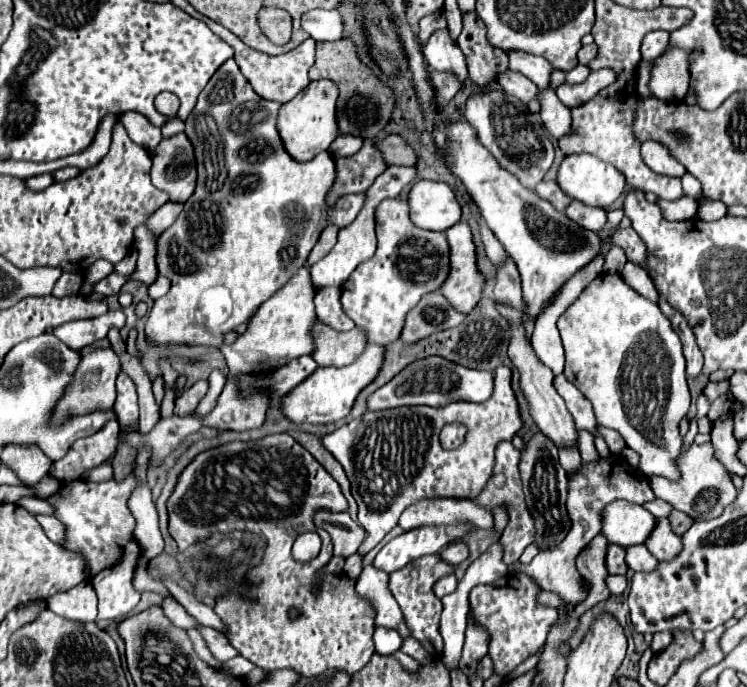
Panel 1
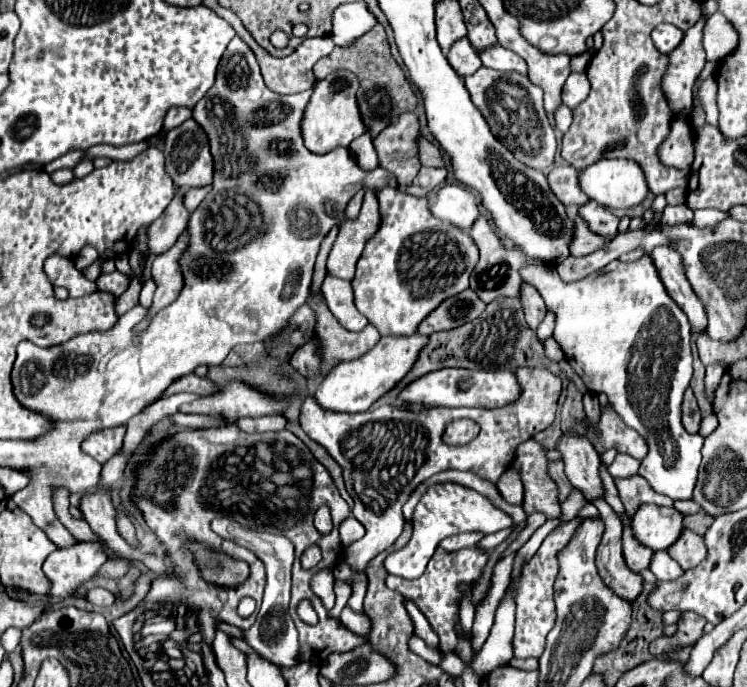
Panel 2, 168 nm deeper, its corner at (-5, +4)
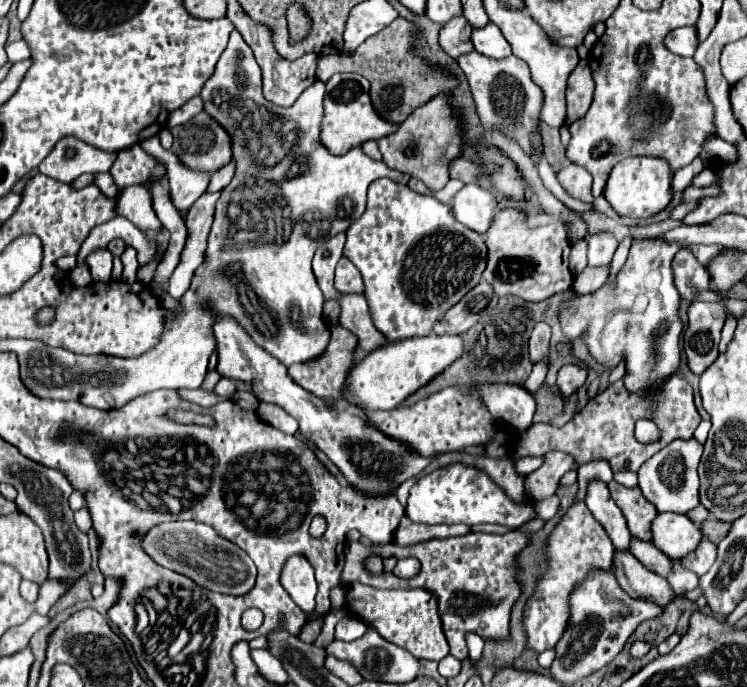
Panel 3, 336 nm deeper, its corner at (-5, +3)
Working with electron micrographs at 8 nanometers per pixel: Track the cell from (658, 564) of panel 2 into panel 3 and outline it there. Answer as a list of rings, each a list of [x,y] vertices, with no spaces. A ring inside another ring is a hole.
[[[671,560],[671,570],[667,574],[667,582],[675,594],[683,594],[683,592],[697,588],[697,580],[699,578],[693,572],[685,570],[677,560]]]

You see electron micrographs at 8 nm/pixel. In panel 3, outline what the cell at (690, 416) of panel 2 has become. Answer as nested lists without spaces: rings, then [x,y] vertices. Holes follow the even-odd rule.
[[[675,376],[655,392],[639,392],[629,394],[623,386],[623,380],[611,384],[607,390],[599,392],[595,398],[587,402],[563,428],[555,428],[549,424],[533,424],[529,430],[519,434],[515,442],[513,456],[543,456],[547,450],[561,450],[575,458],[575,462],[587,464],[591,460],[607,460],[613,472],[623,470],[623,462],[631,462],[631,470],[639,470],[639,466],[659,452],[659,442],[641,444],[635,434],[633,426],[639,418],[653,418],[661,430],[661,438],[675,440],[675,438],[691,438],[701,416],[693,404],[693,388],[683,378]]]

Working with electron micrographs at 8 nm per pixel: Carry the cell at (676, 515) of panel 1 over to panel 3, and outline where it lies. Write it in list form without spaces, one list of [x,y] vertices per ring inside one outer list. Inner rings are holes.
[[[709,518],[709,520],[705,520],[705,522],[699,526],[699,530],[703,532],[703,536],[705,536],[707,540],[711,540],[713,544],[719,544],[719,542],[725,538],[725,534],[727,534],[729,524],[727,524],[727,522],[719,522],[719,520],[715,520],[715,518]]]

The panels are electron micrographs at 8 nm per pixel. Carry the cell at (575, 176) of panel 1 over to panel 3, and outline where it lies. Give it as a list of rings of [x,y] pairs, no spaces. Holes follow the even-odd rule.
[[[631,156],[621,160],[609,174],[607,186],[605,186],[605,200],[611,204],[611,208],[629,218],[649,218],[663,210],[671,200],[671,172],[665,160],[661,158],[649,158],[649,156]]]

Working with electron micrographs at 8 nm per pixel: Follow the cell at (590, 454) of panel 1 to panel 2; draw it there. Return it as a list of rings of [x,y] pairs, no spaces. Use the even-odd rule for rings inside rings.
[[[595,501],[599,507],[605,531],[596,552],[596,565],[599,575],[609,589],[613,589],[619,597],[635,601],[643,591],[643,577],[639,573],[629,571],[623,549],[621,549],[621,519],[607,505],[607,501]]]

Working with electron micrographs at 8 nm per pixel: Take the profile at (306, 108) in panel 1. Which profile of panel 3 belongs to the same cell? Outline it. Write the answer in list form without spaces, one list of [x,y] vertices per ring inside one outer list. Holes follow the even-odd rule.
[[[333,74],[327,82],[327,92],[323,100],[323,120],[319,126],[321,144],[331,154],[345,154],[347,150],[367,142],[367,140],[379,140],[387,134],[393,134],[399,126],[389,124],[373,112],[371,100],[369,100],[369,82],[361,74]]]

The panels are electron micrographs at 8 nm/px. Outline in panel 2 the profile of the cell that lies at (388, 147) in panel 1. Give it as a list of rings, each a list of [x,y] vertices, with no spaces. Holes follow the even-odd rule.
[[[423,137],[419,139],[419,157],[421,157],[421,163],[427,167],[445,167],[441,149]]]

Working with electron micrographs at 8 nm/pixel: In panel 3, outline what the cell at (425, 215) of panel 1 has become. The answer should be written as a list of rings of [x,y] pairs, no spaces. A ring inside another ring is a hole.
[[[465,184],[453,196],[451,208],[457,222],[483,234],[485,228],[489,228],[489,220],[497,214],[497,198],[491,190],[477,184]]]

